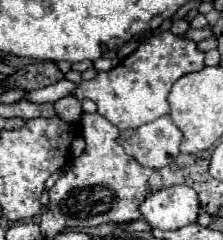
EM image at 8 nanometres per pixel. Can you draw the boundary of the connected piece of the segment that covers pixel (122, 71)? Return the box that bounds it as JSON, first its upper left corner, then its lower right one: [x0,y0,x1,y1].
[27,30,203,130]

